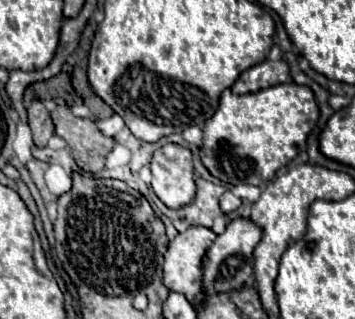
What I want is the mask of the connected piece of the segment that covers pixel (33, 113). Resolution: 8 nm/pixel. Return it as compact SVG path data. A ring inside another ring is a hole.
M34 101L28 107L28 123L30 123L36 147L46 147L48 139L54 135L54 123L50 119L50 113L42 105L42 101Z

